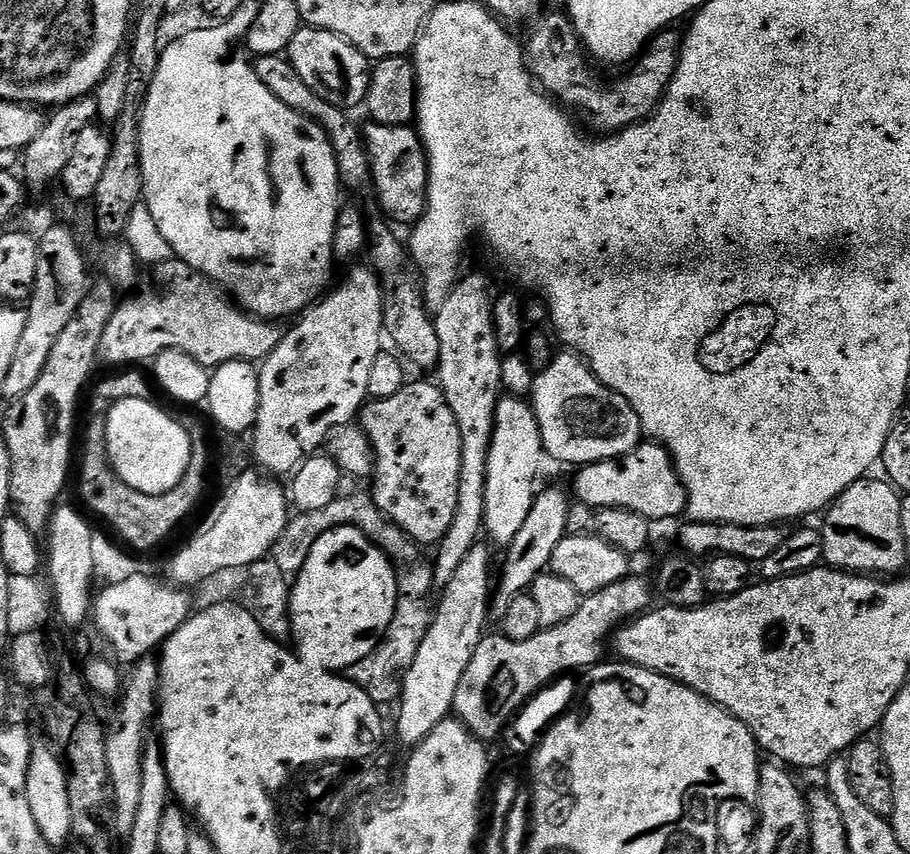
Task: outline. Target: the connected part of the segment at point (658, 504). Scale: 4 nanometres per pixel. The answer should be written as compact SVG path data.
M641 442L634 451L616 460L599 460L585 464L573 482L575 499L594 509L625 508L642 514L653 522L672 520L688 511L688 491L672 461L672 455L659 442Z

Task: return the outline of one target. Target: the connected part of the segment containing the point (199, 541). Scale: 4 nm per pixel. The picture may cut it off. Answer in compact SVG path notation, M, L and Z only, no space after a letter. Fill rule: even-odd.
M250 470L242 474L242 478L231 481L229 488L232 489L225 494L220 513L209 528L202 529L185 548L177 550L176 557L168 564L167 579L177 586L199 586L218 570L226 567L247 569L254 562L265 559L278 538L282 538L282 530L286 530L290 519L289 493L285 485L283 488L276 480L279 479L265 478L259 471Z

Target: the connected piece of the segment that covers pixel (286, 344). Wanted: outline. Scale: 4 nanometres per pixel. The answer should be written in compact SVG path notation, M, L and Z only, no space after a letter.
M363 267L350 269L336 289L333 287L327 295L317 299L295 321L297 324L285 331L280 345L259 365L260 397L254 425L254 460L257 465L261 464L259 467L265 473L295 473L309 456L325 447L326 441L337 428L353 423L369 399L370 373L374 358L378 358L382 351L383 344L380 343L385 343L386 333L384 292L380 288L380 279L371 267Z

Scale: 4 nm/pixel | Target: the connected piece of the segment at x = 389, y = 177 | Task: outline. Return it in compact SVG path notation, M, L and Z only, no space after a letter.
M375 122L365 123L362 131L364 145L368 147L374 197L385 212L381 213L397 225L415 226L428 205L428 156L419 131L406 124L391 128Z

